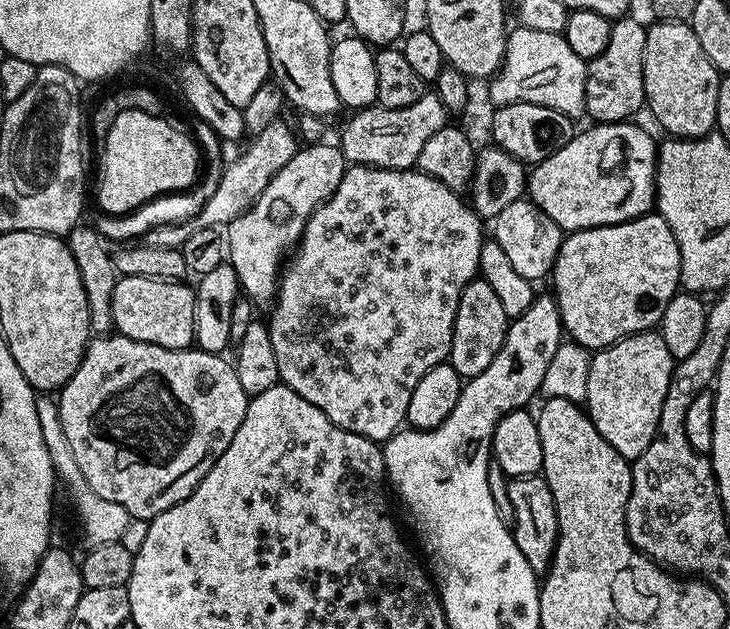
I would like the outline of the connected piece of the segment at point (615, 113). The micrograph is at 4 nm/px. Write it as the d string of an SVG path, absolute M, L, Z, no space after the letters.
M620 18L610 30L610 42L606 50L587 61L588 77L584 91L584 110L593 121L601 124L618 124L627 121L639 108L645 107L644 98L644 51L647 27L636 20Z

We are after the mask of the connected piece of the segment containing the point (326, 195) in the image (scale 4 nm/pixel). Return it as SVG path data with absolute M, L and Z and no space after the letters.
M308 142L297 147L294 158L290 158L290 162L286 162L286 166L282 166L282 170L278 170L278 174L274 174L274 178L266 186L266 190L262 190L262 194L256 197L255 202L244 215L227 224L228 263L234 266L240 279L241 289L245 293L260 292L264 288L264 280L275 281L279 277L286 257L300 243L306 222L312 217L314 210L319 208L325 200L330 199L334 190L338 190L346 167L344 152L340 149L339 143L324 143Z

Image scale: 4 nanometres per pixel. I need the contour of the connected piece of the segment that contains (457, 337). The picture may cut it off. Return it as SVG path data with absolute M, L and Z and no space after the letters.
M482 278L474 279L464 287L454 318L452 345L448 351L448 360L454 370L458 370L461 378L482 374L482 370L486 370L486 366L494 362L498 350L502 350L504 345L509 323L510 317L506 310L502 310L502 301L498 299L498 294L494 294L494 289Z

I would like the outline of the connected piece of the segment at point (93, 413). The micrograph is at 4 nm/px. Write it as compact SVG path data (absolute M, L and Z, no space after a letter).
M100 334L89 339L78 370L74 370L72 377L59 389L58 403L62 430L66 430L66 442L70 442L70 450L74 450L74 458L78 458L78 470L82 470L86 482L90 482L94 494L106 498L106 502L118 502L118 506L122 506L122 510L126 510L129 517L149 521L182 502L195 490L198 482L206 478L214 462L218 462L226 446L230 446L234 434L238 434L238 426L242 426L242 418L248 409L249 393L242 390L242 382L238 382L235 367L229 361L227 364L224 358L223 355L214 352L201 352L192 348L163 348L119 334Z

